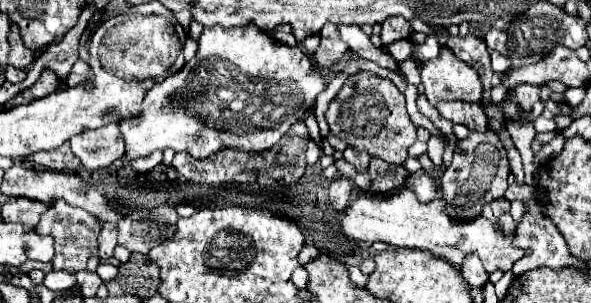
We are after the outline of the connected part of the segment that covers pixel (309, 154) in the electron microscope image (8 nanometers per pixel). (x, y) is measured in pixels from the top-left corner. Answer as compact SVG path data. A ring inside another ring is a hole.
M308 140L308 150L306 150L306 162L308 162L308 166L314 166L320 160L320 156L322 156L322 146L318 146L312 140Z

